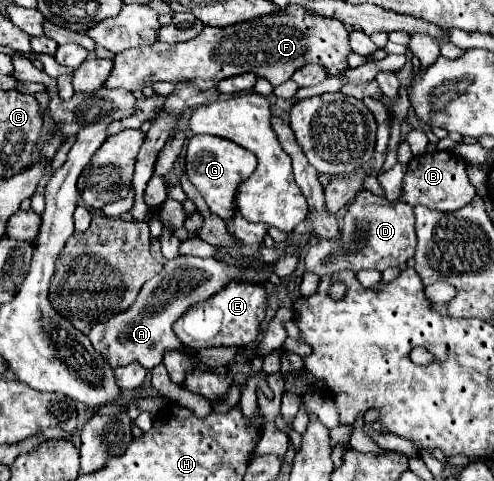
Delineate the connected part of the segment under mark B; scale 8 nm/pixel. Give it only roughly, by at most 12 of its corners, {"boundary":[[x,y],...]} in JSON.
{"boundary":[[455,152],[409,162],[403,202],[453,212],[475,188]]}

